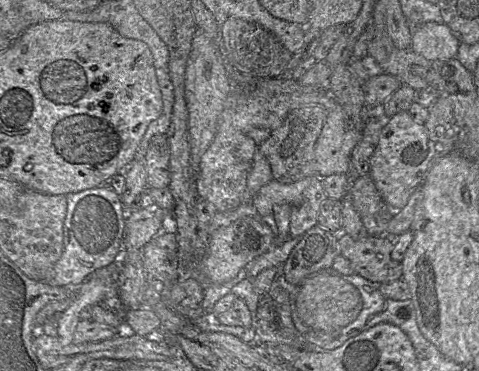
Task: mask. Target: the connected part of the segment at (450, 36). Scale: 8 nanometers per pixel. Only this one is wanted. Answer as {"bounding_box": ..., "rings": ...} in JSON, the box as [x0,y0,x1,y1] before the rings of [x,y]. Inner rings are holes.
{"bounding_box":[410,22,460,61],"rings":[[[426,22],[414,29],[410,48],[429,61],[456,58],[460,41],[445,24]]]}

